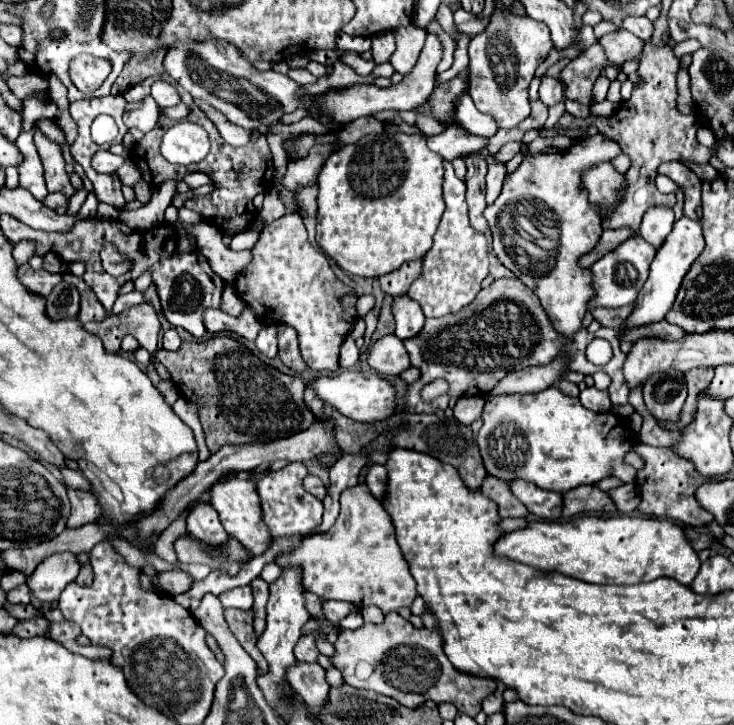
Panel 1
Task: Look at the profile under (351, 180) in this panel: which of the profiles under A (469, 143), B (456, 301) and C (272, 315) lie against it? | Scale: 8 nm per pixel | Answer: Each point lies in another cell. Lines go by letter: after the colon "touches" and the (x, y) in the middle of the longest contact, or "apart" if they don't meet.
A: touches (431, 149)
B: touches (443, 209)
C: touches (323, 254)

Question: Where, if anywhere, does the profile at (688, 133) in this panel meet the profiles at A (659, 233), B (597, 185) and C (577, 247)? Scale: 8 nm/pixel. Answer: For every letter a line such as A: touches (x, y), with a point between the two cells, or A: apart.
A: touches (649, 210)
B: touches (617, 196)
C: touches (612, 139)

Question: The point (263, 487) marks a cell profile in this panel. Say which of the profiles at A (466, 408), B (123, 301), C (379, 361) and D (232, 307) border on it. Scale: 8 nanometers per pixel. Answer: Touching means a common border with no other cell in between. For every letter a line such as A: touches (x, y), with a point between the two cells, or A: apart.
A: apart
B: apart
C: apart
D: apart

